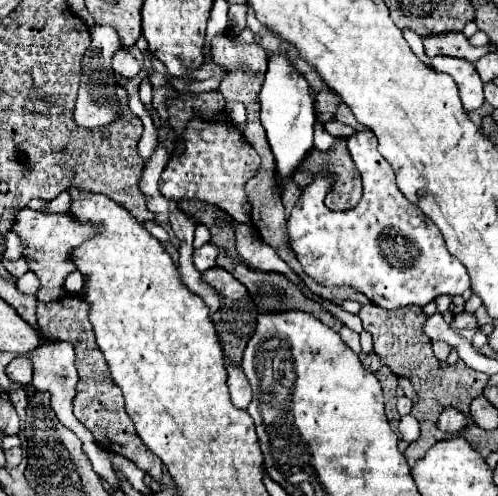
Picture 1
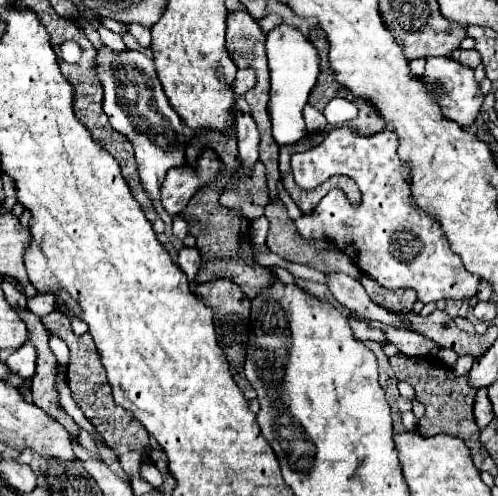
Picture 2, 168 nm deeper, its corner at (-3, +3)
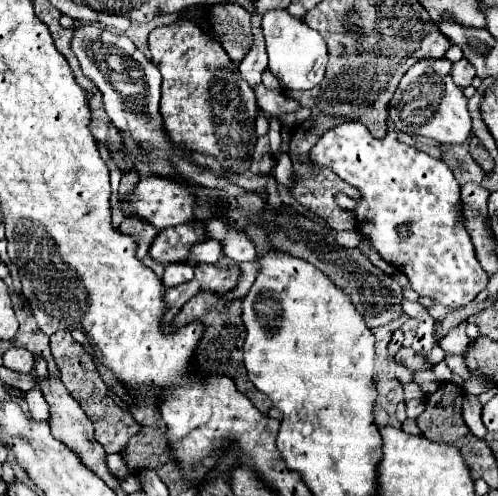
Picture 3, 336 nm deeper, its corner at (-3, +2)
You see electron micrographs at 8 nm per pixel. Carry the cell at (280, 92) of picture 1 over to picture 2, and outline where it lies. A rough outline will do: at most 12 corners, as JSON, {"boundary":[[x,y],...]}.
{"boundary":[[292,25],[266,33],[278,145],[306,135],[320,55]]}

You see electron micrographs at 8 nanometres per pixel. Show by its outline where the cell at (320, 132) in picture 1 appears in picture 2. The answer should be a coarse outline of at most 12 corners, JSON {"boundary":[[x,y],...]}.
{"boundary":[[306,105],[302,109],[310,133],[324,131],[326,119]]}

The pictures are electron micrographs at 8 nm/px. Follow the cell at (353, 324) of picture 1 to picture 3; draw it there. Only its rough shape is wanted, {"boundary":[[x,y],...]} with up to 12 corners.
{"boundary":[[446,354],[446,364],[462,380],[470,378],[464,358]]}

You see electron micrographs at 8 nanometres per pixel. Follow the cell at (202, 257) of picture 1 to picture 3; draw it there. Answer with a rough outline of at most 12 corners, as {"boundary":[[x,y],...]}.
{"boundary":[[186,262],[166,266],[164,286],[178,286],[194,278],[194,266]]}

